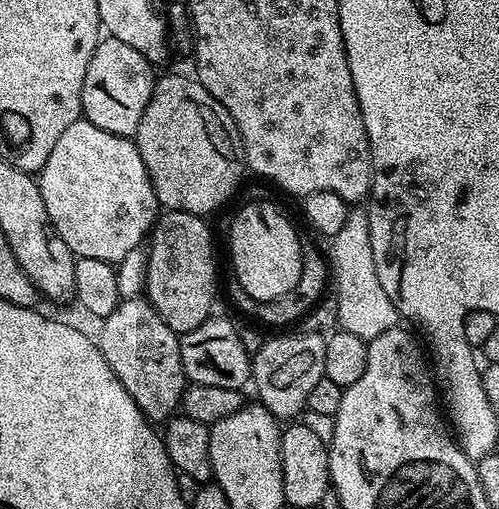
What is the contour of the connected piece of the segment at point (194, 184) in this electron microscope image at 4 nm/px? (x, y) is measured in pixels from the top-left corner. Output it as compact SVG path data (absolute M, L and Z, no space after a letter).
M160 76L155 83L155 90L149 99L149 107L145 107L145 115L141 115L141 123L137 127L133 138L135 145L139 149L141 159L145 163L145 167L149 171L149 179L155 188L155 194L159 200L160 206L164 210L174 211L177 213L198 213L200 215L208 215L214 209L219 209L231 197L231 192L239 185L239 180L245 174L245 158L243 155L243 141L239 138L239 128L233 123L233 119L229 115L229 111L225 111L225 107L217 99L213 99L213 95L209 95L209 91L205 91L205 87L200 85L194 76L188 77L163 77Z

